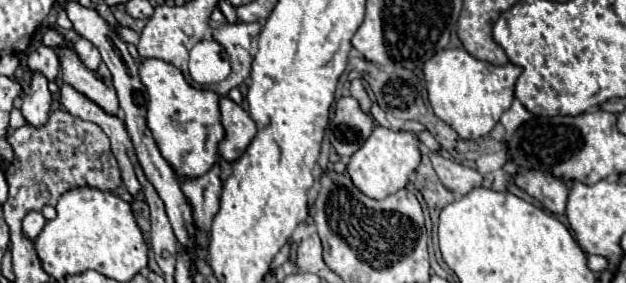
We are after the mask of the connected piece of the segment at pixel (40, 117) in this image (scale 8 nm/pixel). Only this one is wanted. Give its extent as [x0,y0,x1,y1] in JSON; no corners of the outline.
[21,73,51,127]

